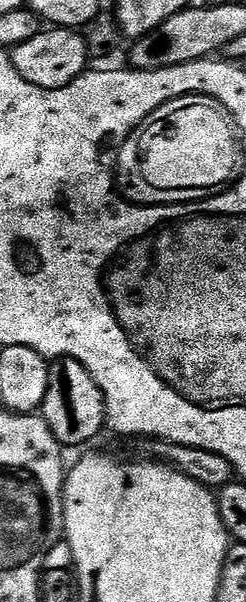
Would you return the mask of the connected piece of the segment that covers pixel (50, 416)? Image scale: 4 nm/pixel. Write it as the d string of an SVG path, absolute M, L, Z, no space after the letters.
M58 358L50 365L48 394L40 415L52 430L59 444L67 449L86 444L97 438L106 428L106 395L80 362Z

